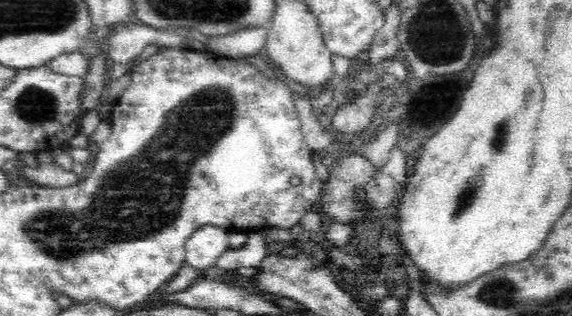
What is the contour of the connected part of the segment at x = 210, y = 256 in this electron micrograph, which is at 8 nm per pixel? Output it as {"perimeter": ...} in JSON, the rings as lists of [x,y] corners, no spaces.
{"perimeter":[[[204,225],[195,230],[185,244],[185,262],[198,271],[216,266],[217,258],[229,249],[230,231]]]}

